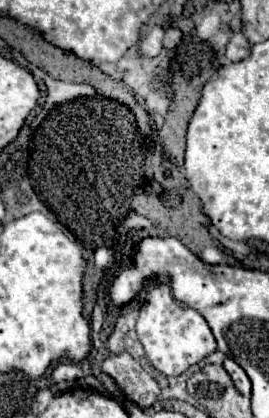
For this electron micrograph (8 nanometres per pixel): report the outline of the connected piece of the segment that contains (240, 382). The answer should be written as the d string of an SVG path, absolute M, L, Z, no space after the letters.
M226 358L226 360L224 360L224 368L226 368L226 372L230 374L230 378L232 378L236 390L238 390L240 394L244 394L244 396L250 396L252 386L250 386L250 380L248 380L246 372L244 372L232 358Z

